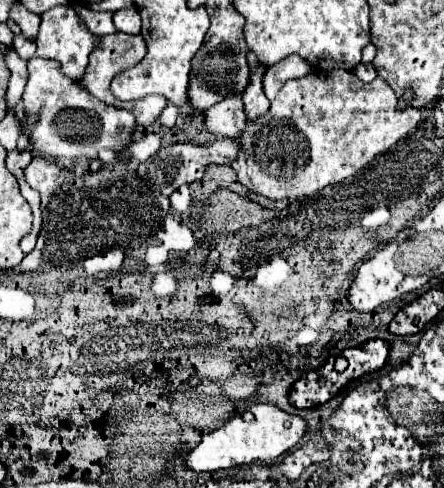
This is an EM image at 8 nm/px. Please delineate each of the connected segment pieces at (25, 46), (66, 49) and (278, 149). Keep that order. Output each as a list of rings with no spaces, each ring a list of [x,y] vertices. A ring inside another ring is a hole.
[[[17,36],[13,40],[13,50],[19,54],[19,58],[29,60],[35,54],[35,44],[29,42],[29,40],[25,40],[25,36]]]
[[[55,6],[41,16],[41,30],[39,30],[39,38],[37,38],[35,56],[57,60],[61,64],[63,74],[67,74],[73,80],[79,80],[85,72],[87,58],[89,58],[91,50],[95,48],[95,44],[97,44],[97,36],[93,36],[85,28],[85,24],[79,20],[79,16],[75,14],[75,10],[71,6]]]
[[[333,68],[329,72],[315,70],[299,80],[287,80],[279,90],[277,98],[271,102],[271,108],[257,122],[247,124],[243,114],[241,98],[225,98],[223,102],[207,108],[203,112],[205,126],[215,136],[239,136],[241,134],[241,150],[235,162],[235,170],[239,182],[255,194],[261,194],[269,200],[283,198],[299,198],[299,196],[315,196],[328,185],[336,184],[355,176],[361,168],[371,164],[376,156],[392,149],[401,138],[409,134],[421,121],[421,110],[407,108],[403,112],[397,110],[397,98],[391,86],[375,78],[365,84],[349,70]]]

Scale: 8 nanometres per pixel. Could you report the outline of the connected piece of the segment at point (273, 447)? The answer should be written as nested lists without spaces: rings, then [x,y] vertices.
[[[255,402],[245,412],[235,414],[217,432],[209,432],[201,438],[199,446],[189,454],[187,468],[195,472],[215,472],[233,466],[269,464],[283,452],[293,448],[307,432],[307,420],[299,414],[289,414],[271,402]]]

